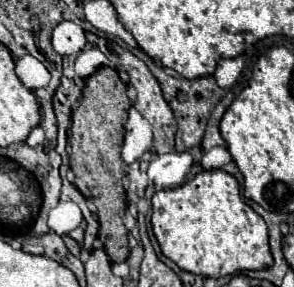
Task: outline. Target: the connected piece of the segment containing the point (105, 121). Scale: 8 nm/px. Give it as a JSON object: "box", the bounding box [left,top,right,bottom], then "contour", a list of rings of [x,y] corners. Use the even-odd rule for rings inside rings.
{"box":[69,67,131,263],"contour":[[[101,67],[95,71],[83,89],[83,99],[73,111],[71,129],[69,129],[69,159],[71,169],[75,173],[77,189],[91,199],[99,215],[99,239],[105,245],[105,251],[113,263],[121,263],[129,255],[129,241],[127,229],[123,225],[125,217],[125,191],[123,191],[123,159],[121,159],[121,145],[123,145],[123,125],[127,121],[131,101],[127,97],[127,85],[119,79],[113,67]]]}

